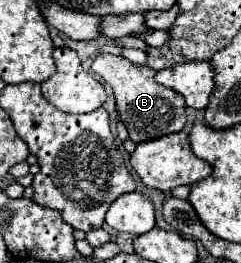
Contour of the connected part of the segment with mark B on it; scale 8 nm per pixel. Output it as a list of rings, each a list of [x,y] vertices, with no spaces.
[[[97,55],[91,71],[103,77],[117,99],[117,113],[129,131],[129,139],[143,143],[163,135],[179,133],[185,125],[185,101],[173,89],[167,89],[155,81],[155,71],[147,65],[133,65],[121,55]]]

